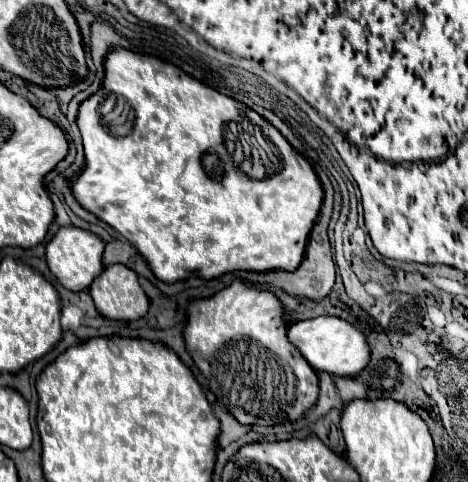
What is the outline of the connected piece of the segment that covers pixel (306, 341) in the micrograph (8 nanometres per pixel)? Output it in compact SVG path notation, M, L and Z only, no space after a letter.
M320 316L294 322L288 326L288 340L300 350L314 370L324 370L332 376L356 376L370 360L370 350L364 334L350 322L336 316Z

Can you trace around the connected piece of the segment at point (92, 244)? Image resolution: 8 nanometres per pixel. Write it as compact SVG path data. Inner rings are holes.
M62 226L56 232L56 236L46 244L46 264L64 288L72 292L80 292L90 288L92 280L104 270L102 250L104 250L104 242L96 234L76 226Z

